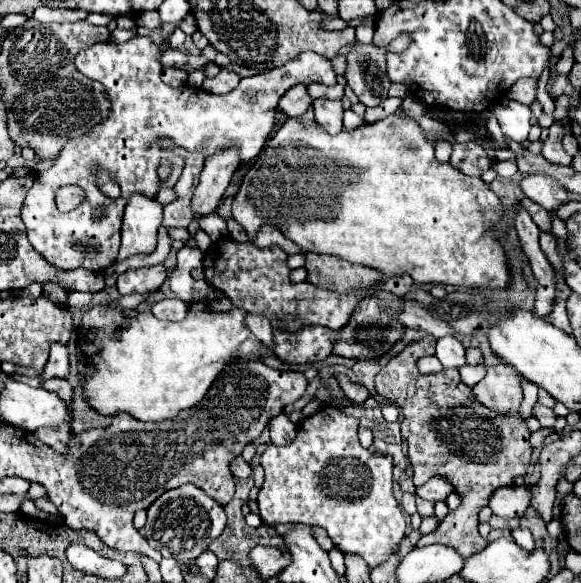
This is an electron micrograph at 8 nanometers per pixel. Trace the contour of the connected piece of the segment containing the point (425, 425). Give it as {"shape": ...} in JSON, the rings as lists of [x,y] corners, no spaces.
{"shape":[[[419,341],[411,343],[401,355],[383,367],[375,377],[375,387],[383,399],[397,403],[405,413],[401,433],[409,445],[413,483],[423,485],[431,475],[443,475],[461,497],[459,509],[450,512],[433,533],[421,537],[417,547],[445,543],[455,547],[459,555],[471,557],[489,545],[489,541],[477,531],[477,515],[482,509],[479,503],[489,503],[495,489],[511,485],[515,477],[523,477],[527,471],[533,451],[529,445],[529,429],[519,413],[501,417],[479,405],[473,399],[471,389],[459,379],[457,369],[421,375],[417,361]]]}

